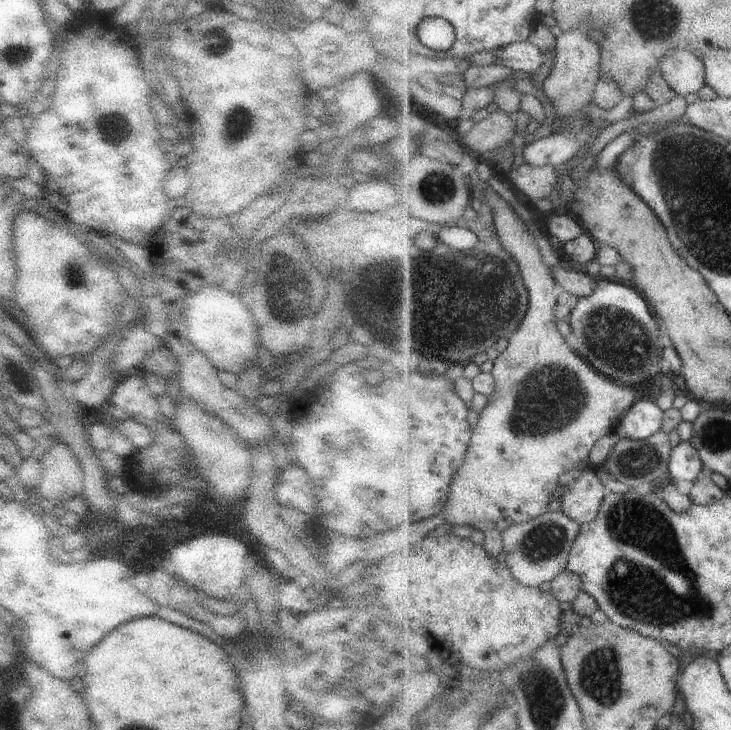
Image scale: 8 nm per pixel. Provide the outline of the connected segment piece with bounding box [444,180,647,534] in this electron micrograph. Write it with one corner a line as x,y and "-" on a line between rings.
490,180
487,188
490,191
485,192
483,207
493,211
499,237
520,263
524,280
531,292
531,307
520,328
509,337
507,349
494,361
492,373
497,388
489,396
489,405
479,415
473,440
476,444
472,444
472,452
468,452
468,460
464,462
464,468
460,468
460,476
456,476
456,488
452,488
452,498
448,500
444,516
452,525
468,525
483,532
488,529
497,530
502,534
513,524
537,519
548,512
548,504
554,498
554,489
559,486
560,476
573,468
582,471
583,466
585,469
592,467
589,460
594,444
602,436
615,432
623,415
647,391
605,375
570,348
558,328
556,306
560,289
549,262
551,246
548,238
537,235
525,219
527,213
522,214
512,199
494,191

